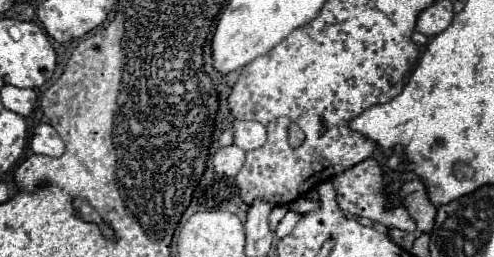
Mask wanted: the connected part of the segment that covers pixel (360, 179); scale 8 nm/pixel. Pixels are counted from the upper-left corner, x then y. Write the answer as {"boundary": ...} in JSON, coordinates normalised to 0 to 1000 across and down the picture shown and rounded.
{"boundary":[[[739,619],[739,626],[731,626],[731,642],[719,642],[715,658],[674,689],[674,720],[682,735],[682,782],[686,782],[690,813],[706,844],[735,837],[735,844],[747,844],[747,852],[767,860],[775,875],[787,875],[787,883],[808,883],[808,891],[820,891],[820,899],[840,899],[840,868],[824,837],[820,813],[779,821],[779,767],[775,767],[775,712],[779,704],[783,704],[783,689],[779,689],[771,642],[759,619]]]}

